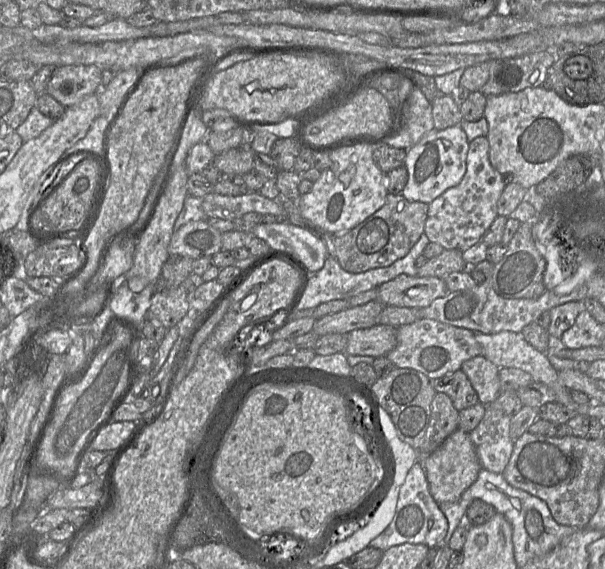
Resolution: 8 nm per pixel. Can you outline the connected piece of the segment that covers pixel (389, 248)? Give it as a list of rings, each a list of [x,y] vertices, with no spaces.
[[[280,193],[276,200],[281,204],[283,217],[288,222],[320,236],[326,244],[328,254],[336,258],[340,266],[350,273],[387,267],[405,257],[424,233],[428,213],[428,204],[409,201],[402,194],[388,193],[384,205],[374,214],[345,234],[333,234],[313,228],[302,217],[297,200],[286,198]]]

